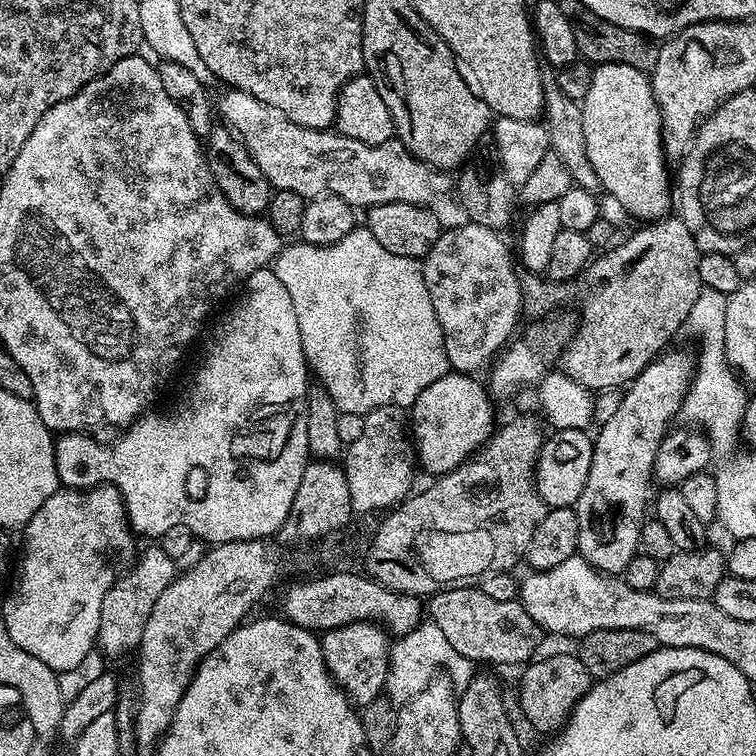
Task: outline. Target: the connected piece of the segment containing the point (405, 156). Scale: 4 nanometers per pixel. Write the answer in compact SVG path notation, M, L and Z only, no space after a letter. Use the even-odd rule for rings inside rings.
M225 89L224 94L216 100L216 112L227 127L239 137L251 154L255 165L262 170L273 189L292 190L305 200L318 196L337 196L353 209L367 210L375 204L386 202L406 202L407 204L431 205L435 196L440 196L448 188L449 177L445 173L430 167L426 162L405 150L399 142L387 144L367 144L354 138L346 138L335 130L319 130L298 126L272 108L258 102L253 95L236 89Z

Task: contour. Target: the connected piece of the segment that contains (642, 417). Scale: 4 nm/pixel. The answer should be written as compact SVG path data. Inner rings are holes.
M665 351L651 360L631 384L623 389L620 405L609 421L599 425L600 433L595 433L592 442L590 474L586 474L586 486L575 502L578 518L578 552L586 562L593 564L599 572L623 574L626 566L638 555L640 531L644 528L644 515L650 512L648 491L654 485L656 455L660 444L670 431L672 416L679 413L684 393L694 375L694 362L682 352Z

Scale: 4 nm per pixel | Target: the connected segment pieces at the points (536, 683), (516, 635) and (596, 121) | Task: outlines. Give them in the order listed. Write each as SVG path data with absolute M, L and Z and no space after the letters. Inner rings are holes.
M560 652L545 660L533 659L520 676L520 708L524 716L540 732L555 734L568 723L572 707L579 702L594 683L594 677L582 666L579 655Z
M450 586L433 593L428 602L428 614L455 652L474 664L523 665L536 654L534 652L542 637L541 625L525 610L519 599L494 600L482 594L476 586Z
M597 64L592 70L590 90L580 104L586 158L600 179L600 188L608 191L626 211L637 216L640 222L655 222L667 217L668 203L673 203L674 192L668 189L668 168L662 143L660 107L652 93L652 81L645 73L634 70L634 66L621 64Z

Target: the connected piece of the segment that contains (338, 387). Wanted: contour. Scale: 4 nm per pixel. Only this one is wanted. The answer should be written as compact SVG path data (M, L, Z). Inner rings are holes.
M364 226L353 228L344 238L333 244L327 244L325 248L320 248L317 244L292 243L296 244L290 245L289 248L288 245L281 247L280 254L274 261L274 271L278 282L282 282L282 286L286 286L286 291L290 293L290 302L294 302L294 314L298 314L298 330L302 334L302 346L304 356L308 359L309 369L330 394L330 398L341 413L353 412L356 418L360 418L370 410L391 404L407 409L418 398L418 394L422 394L422 390L430 386L430 382L438 382L438 378L449 372L442 326L438 322L438 314L434 314L434 302L430 302L430 290L426 290L424 269L420 260L390 254L390 250L379 244L378 238L374 238L374 234L370 234Z

